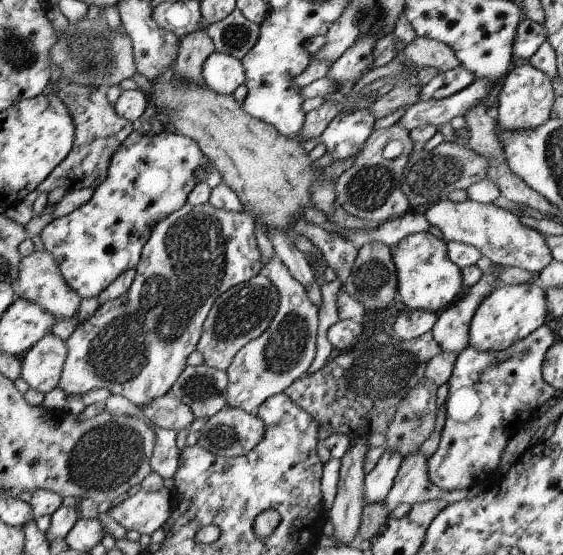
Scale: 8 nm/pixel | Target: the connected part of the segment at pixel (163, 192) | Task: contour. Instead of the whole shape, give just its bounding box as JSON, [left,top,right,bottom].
[39,128,210,298]

